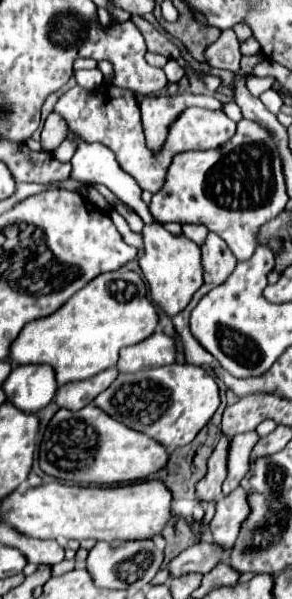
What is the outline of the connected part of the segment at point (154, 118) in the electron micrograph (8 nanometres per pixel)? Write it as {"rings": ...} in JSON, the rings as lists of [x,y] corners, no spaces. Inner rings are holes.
{"rings":[[[179,93],[179,95],[149,95],[141,101],[141,117],[143,129],[147,137],[147,145],[153,151],[159,151],[167,125],[173,123],[173,117],[187,107],[205,107],[205,109],[221,109],[221,101],[211,95],[193,95],[193,93]]]}

